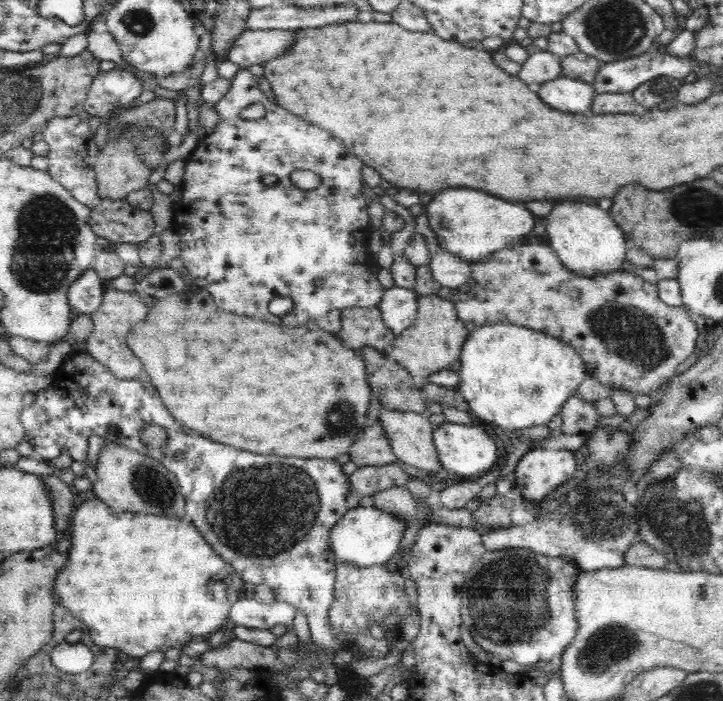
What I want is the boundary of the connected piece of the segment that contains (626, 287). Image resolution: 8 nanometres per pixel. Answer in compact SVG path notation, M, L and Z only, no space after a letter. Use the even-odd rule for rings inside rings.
M531 233L528 235L530 242L526 244L513 243L511 246L492 252L490 256L485 259L470 262L470 268L472 269L471 277L474 278L474 286L466 287L461 292L451 296L452 302L455 304L457 315L460 320L474 322L478 327L486 324L494 323L512 323L526 328L531 328L542 333L546 333L558 340L564 341L569 344L581 359L584 361L586 367L586 373L588 376L598 379L600 383L608 385L608 387L614 387L618 389L626 389L630 391L632 395L637 394L650 394L652 390L660 389L664 384L668 383L668 380L676 376L676 369L692 352L696 346L696 338L698 338L698 329L696 323L690 318L690 311L682 304L680 306L670 306L664 304L660 300L656 283L650 283L636 275L636 273L628 273L624 270L612 271L611 273L598 273L593 277L586 277L586 275L578 275L566 268L566 265L562 264L558 253L554 251L554 248L548 243L546 235L535 235Z

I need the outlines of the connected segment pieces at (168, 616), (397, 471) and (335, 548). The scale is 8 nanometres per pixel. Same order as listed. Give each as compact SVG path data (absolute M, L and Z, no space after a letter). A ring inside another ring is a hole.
M90 496L77 507L71 521L73 525L71 525L68 534L72 534L72 548L63 548L63 550L70 550L70 552L65 552L67 564L63 572L58 572L55 590L58 604L68 608L74 616L82 620L89 629L88 636L98 647L114 648L138 659L146 656L149 652L165 652L171 648L184 647L188 642L202 639L223 628L230 619L230 610L233 605L240 600L240 596L243 596L242 591L244 591L245 583L234 568L212 550L212 546L204 540L204 536L196 530L194 524L190 524L182 518L168 518L168 516L138 512L136 514L134 512L132 514L130 512L115 512L102 500Z
M395 463L384 466L362 466L349 476L354 493L360 496L374 496L386 488L406 488L410 476Z
M358 506L345 512L333 526L329 534L329 549L333 552L336 564L350 564L354 567L384 565L399 552L400 541L408 524L374 507Z

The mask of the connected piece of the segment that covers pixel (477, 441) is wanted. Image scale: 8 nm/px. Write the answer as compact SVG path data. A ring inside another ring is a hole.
M446 421L434 429L433 441L438 451L442 473L453 472L460 476L469 477L472 474L478 474L478 472L488 472L496 466L498 450L490 435L480 427L480 423L462 425Z

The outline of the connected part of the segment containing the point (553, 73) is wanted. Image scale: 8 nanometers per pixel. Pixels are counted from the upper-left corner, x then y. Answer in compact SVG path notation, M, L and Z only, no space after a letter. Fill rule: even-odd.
M537 50L522 64L520 78L526 84L534 82L534 86L542 86L562 75L560 60L561 57L553 52Z

